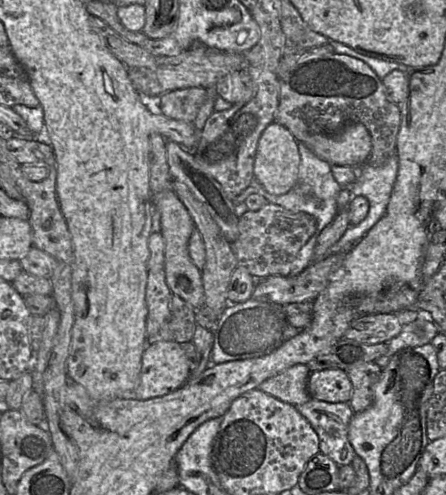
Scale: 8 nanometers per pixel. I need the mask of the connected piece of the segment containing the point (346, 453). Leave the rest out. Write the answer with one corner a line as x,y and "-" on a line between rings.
311,398
308,402
295,407
317,433
320,453
332,459
339,466
351,465
356,453
348,438
348,426
355,412
349,403
329,403

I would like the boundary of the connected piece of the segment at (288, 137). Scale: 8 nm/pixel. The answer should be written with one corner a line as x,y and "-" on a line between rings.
273,122
261,134
254,160
254,178
264,189
274,195
289,193
299,183
299,142
282,125

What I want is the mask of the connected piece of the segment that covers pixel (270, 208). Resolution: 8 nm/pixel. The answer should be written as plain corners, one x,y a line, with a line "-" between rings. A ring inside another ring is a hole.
268,202
257,211
248,210
239,220
239,236
232,243
238,266
242,266
254,278
266,278
273,275
291,275
292,264
304,245
316,234
316,220
313,216
303,212
293,212
279,205

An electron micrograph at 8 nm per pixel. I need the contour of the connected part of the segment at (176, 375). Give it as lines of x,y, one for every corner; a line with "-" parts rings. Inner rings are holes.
158,341
148,344
142,356
135,398
148,400
165,396
190,380
189,361
181,344

